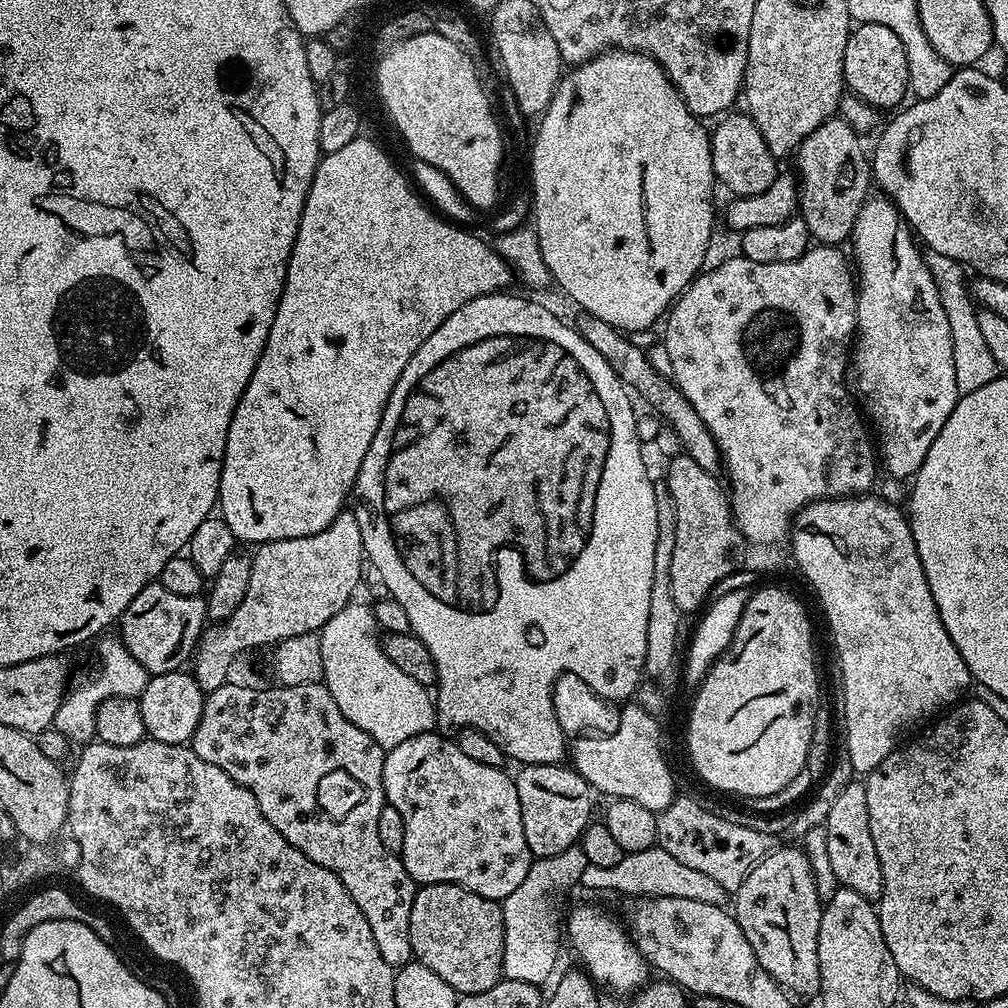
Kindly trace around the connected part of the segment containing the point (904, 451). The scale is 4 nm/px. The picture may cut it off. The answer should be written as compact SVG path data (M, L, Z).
M887 198L879 199L865 200L850 237L851 255L858 273L858 339L850 352L850 388L875 435L884 439L878 444L883 471L885 468L884 472L889 477L907 481L915 477L916 471L922 466L930 446L934 446L934 438L938 438L938 430L946 426L946 418L950 418L961 395L954 382L954 346L950 342L950 322L946 322L946 310L924 261L925 253L895 203Z

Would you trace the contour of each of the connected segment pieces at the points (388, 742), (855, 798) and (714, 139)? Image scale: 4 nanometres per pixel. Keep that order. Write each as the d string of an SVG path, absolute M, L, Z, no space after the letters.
M350 602L342 610L338 610L338 614L334 614L334 618L330 618L330 622L326 622L324 627L320 629L320 641L322 642L322 670L324 671L323 685L330 690L330 694L334 698L334 702L338 702L338 710L342 710L342 714L346 714L346 718L350 718L350 722L354 722L354 726L358 726L358 730L366 730L366 734L370 734L370 738L374 738L374 742L378 742L378 746L385 750L398 746L398 742L406 742L406 738L414 738L423 732L431 732L435 729L438 709L434 703L434 696L429 689L423 688L418 682L414 682L414 678L410 678L410 674L406 674L402 670L398 670L398 666L394 666L394 662L390 662L390 658L386 658L384 653L384 645L379 639L375 640L372 635L377 635L376 619L372 613L371 607L366 603L356 604Z
M863 783L848 784L842 794L831 797L828 817L823 817L826 828L827 853L837 885L849 888L871 902L879 901L882 894L882 862L874 850L874 837L870 835L870 809L866 806Z
M741 114L725 115L714 130L711 131L709 144L711 146L711 164L713 177L731 190L733 197L753 197L765 192L766 187L778 175L777 159L770 154L765 139L752 117Z

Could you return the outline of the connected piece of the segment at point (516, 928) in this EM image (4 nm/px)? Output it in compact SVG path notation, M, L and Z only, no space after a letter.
M579 846L562 850L562 854L541 856L533 859L522 886L514 894L502 901L504 909L504 953L502 966L503 979L530 982L544 986L548 979L553 979L552 971L556 968L556 959L560 956L562 944L562 912L556 909L556 895L567 888L576 888L582 878L582 870L589 866L586 854Z

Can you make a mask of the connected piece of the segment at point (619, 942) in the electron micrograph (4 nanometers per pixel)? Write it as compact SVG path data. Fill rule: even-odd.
M584 904L566 916L566 940L572 943L576 956L581 960L583 971L592 977L597 985L612 988L616 992L633 993L644 987L649 979L650 965L644 955L636 949L629 929L624 928L608 912Z

